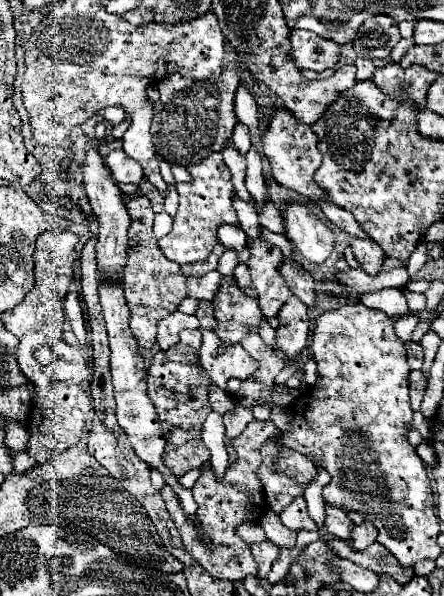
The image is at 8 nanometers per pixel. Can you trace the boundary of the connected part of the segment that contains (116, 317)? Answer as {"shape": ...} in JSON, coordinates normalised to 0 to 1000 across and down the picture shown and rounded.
{"shape":[[[230,471],[225,475],[225,508],[234,518],[234,535],[239,535],[239,552],[243,552],[243,569],[248,569],[248,619],[252,619],[252,646],[257,646],[257,669],[261,669],[261,700],[266,700],[266,713],[279,720],[288,740],[302,747],[302,760],[342,787],[360,790],[374,804],[374,814],[383,814],[405,841],[405,851],[414,857],[414,864],[423,871],[437,874],[437,861],[446,854],[432,824],[410,817],[401,810],[401,804],[383,794],[383,787],[374,787],[374,780],[365,777],[365,760],[369,760],[369,727],[360,720],[360,706],[351,696],[351,686],[342,680],[342,673],[329,666],[329,612],[324,602],[311,592],[311,579],[306,569],[288,549],[293,542],[293,522],[279,508],[279,488],[270,471],[252,475],[252,471]]]}

